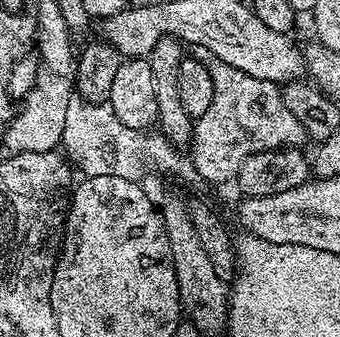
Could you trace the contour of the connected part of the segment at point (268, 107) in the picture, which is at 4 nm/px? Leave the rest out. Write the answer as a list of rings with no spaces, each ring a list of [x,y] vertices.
[[[193,46],[192,56],[212,75],[212,107],[204,111],[192,125],[188,146],[194,169],[206,181],[218,185],[221,181],[233,182],[237,178],[244,159],[263,151],[283,147],[298,147],[307,140],[300,119],[284,107],[282,90],[275,82],[256,79],[238,68],[224,63],[220,55],[212,55],[208,47]]]

